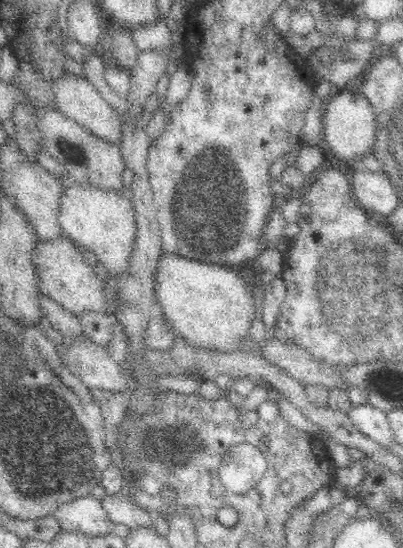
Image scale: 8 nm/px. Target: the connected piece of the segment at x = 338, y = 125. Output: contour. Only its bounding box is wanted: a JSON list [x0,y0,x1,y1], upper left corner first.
[323,90,375,162]

